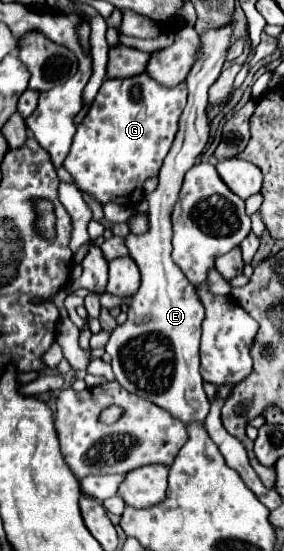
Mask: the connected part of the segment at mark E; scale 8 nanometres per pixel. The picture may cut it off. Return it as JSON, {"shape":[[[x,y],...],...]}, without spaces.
{"shape":[[[231,25],[213,29],[201,37],[203,51],[197,57],[191,73],[187,75],[189,103],[179,119],[179,131],[173,147],[159,169],[159,185],[147,195],[149,201],[149,231],[145,235],[127,235],[125,243],[131,259],[141,271],[141,287],[129,301],[127,321],[117,325],[105,351],[111,355],[113,373],[119,385],[127,391],[153,401],[167,409],[173,417],[187,421],[203,421],[209,413],[209,401],[203,391],[199,373],[199,337],[205,319],[203,303],[197,289],[187,281],[183,271],[171,259],[171,205],[175,205],[185,173],[195,165],[197,157],[205,151],[209,141],[209,119],[205,115],[207,91],[219,77],[225,55],[229,49]]]}

